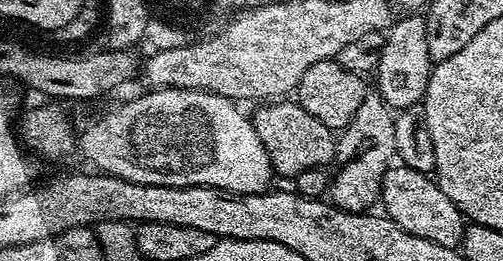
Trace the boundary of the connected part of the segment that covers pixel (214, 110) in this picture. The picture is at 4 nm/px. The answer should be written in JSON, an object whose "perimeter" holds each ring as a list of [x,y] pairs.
{"perimeter":[[[159,87],[156,89],[146,90],[146,95],[141,95],[138,99],[133,99],[130,103],[117,103],[110,111],[105,111],[98,117],[94,123],[89,123],[85,127],[85,132],[80,132],[79,147],[81,143],[81,151],[94,163],[98,172],[114,175],[120,179],[126,179],[132,183],[139,185],[159,185],[160,187],[218,187],[219,189],[227,189],[234,191],[240,195],[250,195],[251,193],[259,193],[266,190],[270,186],[269,183],[275,179],[275,172],[271,161],[267,157],[267,149],[263,149],[263,145],[259,141],[259,137],[253,128],[252,118],[248,114],[244,115],[240,111],[238,104],[232,99],[225,99],[223,96],[216,95],[215,92],[193,90],[191,88],[181,87]]]}

